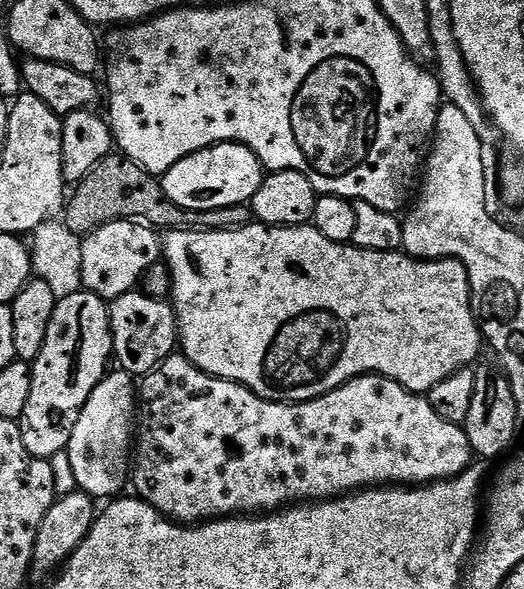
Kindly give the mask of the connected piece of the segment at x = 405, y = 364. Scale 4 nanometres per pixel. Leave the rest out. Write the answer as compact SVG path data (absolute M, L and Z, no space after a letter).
M250 223L242 229L168 230L163 237L163 261L164 264L169 264L174 291L185 297L185 310L180 310L177 319L180 352L196 369L224 381L239 383L268 401L310 401L366 375L390 377L392 381L398 381L403 388L425 395L431 387L435 387L435 383L443 383L443 379L447 379L455 371L470 368L480 355L483 338L471 307L467 267L463 267L461 261L422 259L405 251L380 253L359 249L352 243L331 243L331 239L324 237L312 224L278 229L275 225L260 223Z

